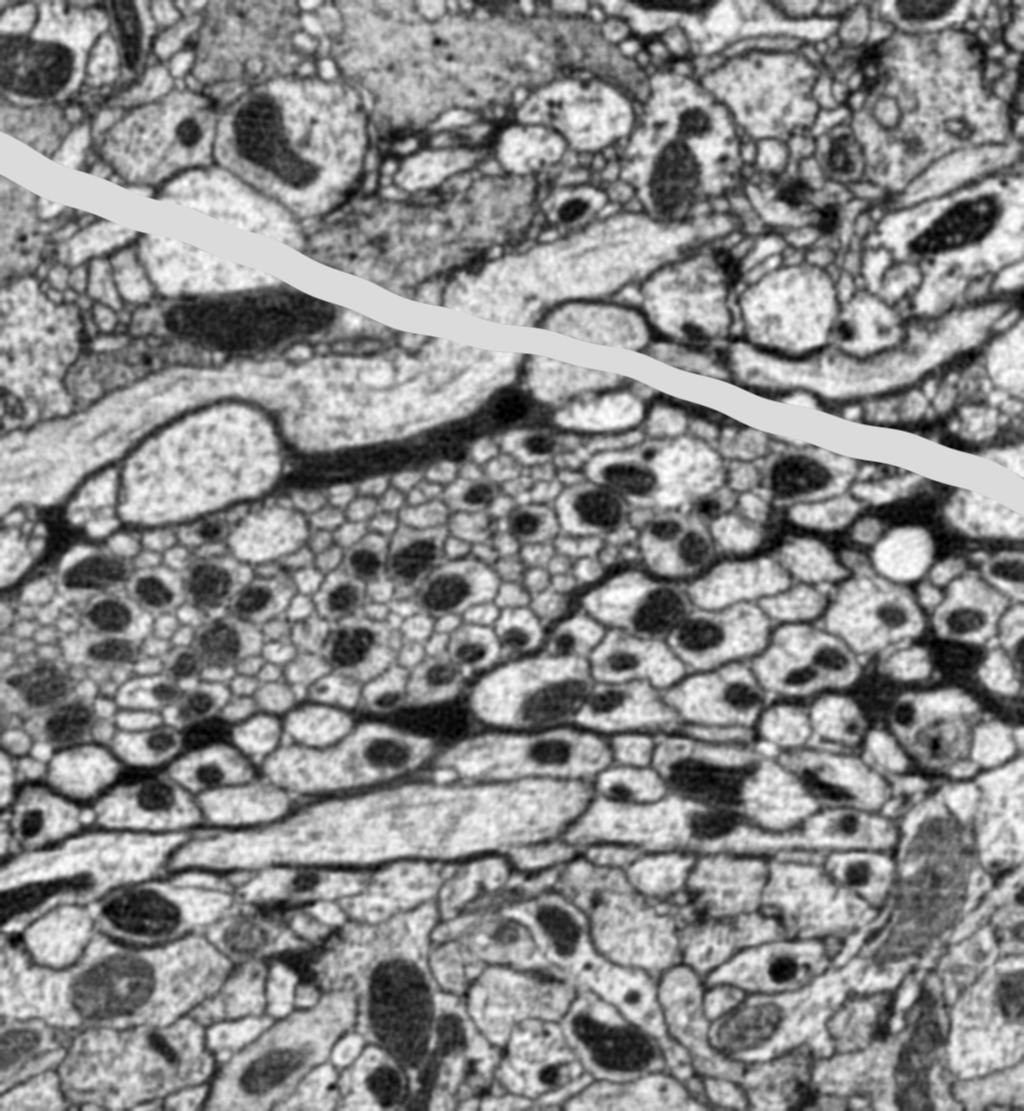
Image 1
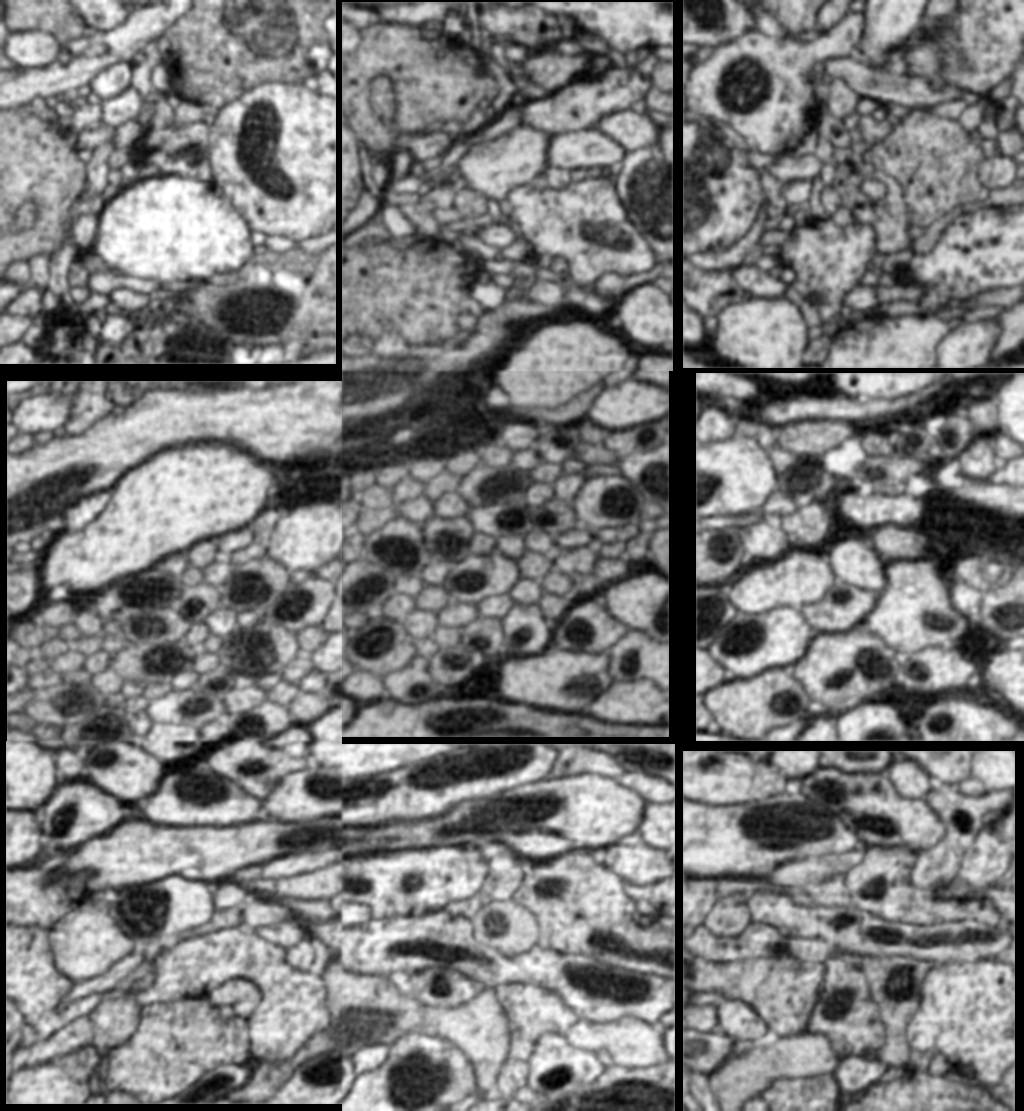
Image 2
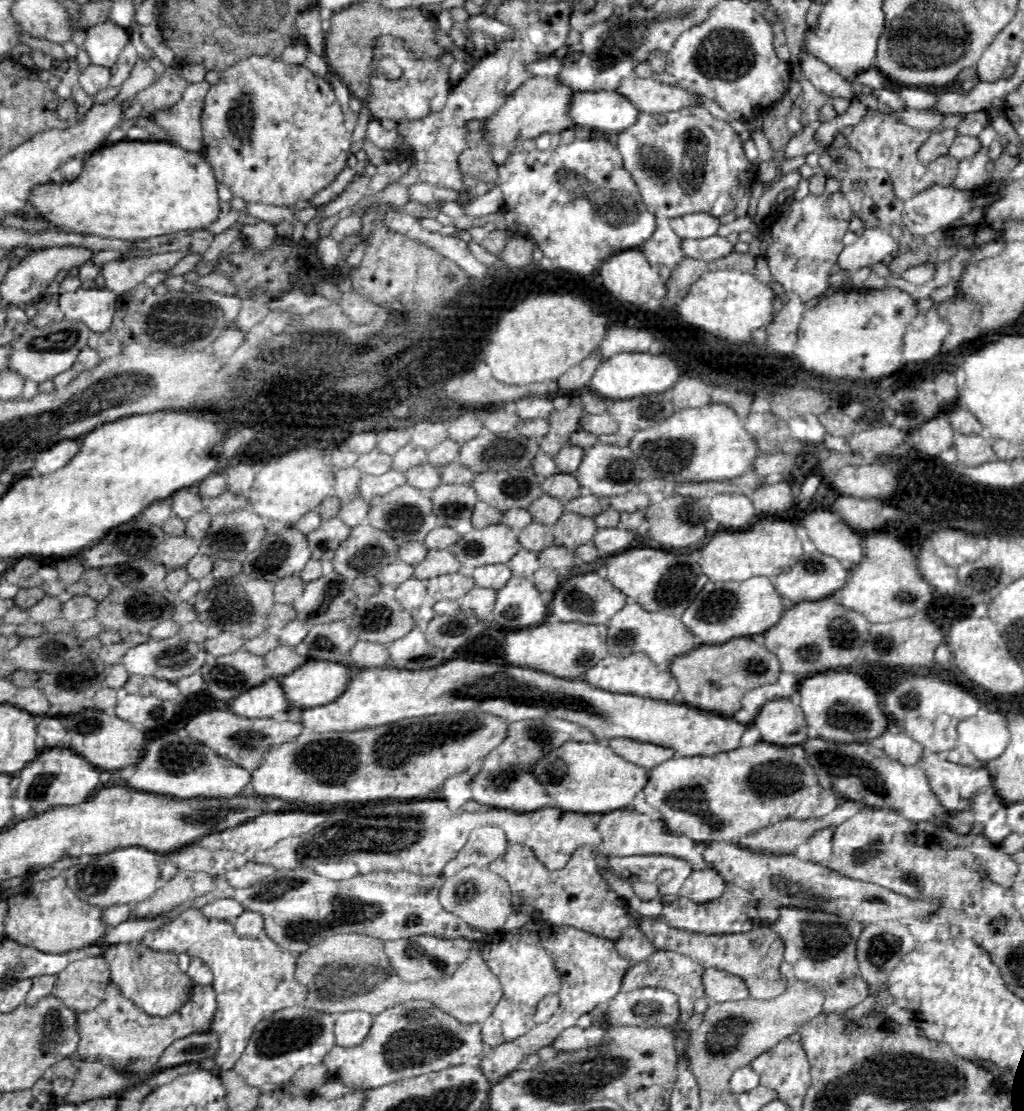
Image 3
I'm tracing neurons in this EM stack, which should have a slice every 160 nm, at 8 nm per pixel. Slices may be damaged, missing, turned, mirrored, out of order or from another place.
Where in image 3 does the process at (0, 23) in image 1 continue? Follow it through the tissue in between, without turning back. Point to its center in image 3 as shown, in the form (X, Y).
(42, 15)

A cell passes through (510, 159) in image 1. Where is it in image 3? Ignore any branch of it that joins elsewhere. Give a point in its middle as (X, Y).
(607, 112)

